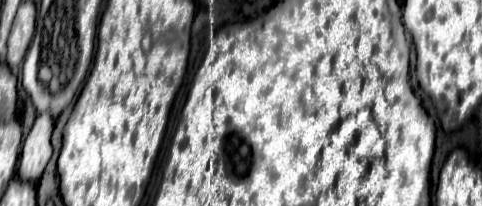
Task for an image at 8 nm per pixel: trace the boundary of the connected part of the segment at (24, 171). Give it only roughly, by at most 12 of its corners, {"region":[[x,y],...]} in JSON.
{"region":[[37,114],[21,148],[21,180],[37,182],[51,158],[51,116]]}

